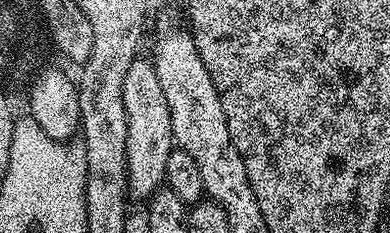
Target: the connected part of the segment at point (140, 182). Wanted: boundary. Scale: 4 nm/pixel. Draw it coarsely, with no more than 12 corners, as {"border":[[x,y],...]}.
{"border":[[149,57],[124,75],[129,197],[149,200],[174,151]]}

